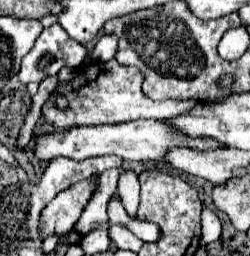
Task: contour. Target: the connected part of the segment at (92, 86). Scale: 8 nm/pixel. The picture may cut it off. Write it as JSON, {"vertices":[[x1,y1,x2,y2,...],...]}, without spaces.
{"vertices":[[114,58,108,62,86,62,76,68,72,80,58,84,58,94,68,100,66,108,58,108,56,100,50,98,42,106,42,116,48,124,56,128,72,128,72,126,98,126,98,124,118,124,140,118,154,120,170,120,188,112,196,106,196,100,160,100,154,102,142,92,142,74,134,66,122,66]]}

